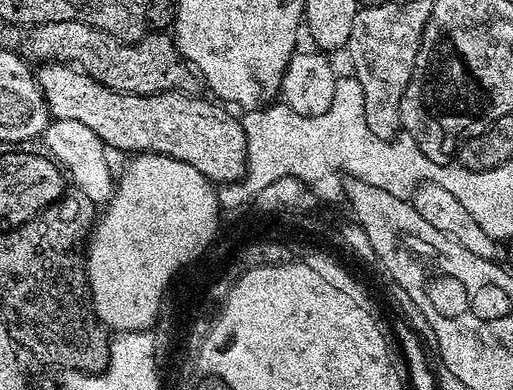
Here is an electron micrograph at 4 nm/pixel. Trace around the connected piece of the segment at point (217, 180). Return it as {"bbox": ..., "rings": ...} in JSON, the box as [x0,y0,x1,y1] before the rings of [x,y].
{"bbox":[36,62,248,186],"rings":[[[48,62],[41,68],[44,69],[36,72],[36,81],[44,91],[44,100],[48,104],[51,119],[82,122],[90,126],[90,130],[94,130],[94,134],[98,134],[98,138],[102,138],[102,142],[109,149],[117,148],[120,152],[128,152],[127,154],[163,152],[170,158],[194,166],[198,174],[202,174],[216,186],[237,183],[243,180],[244,173],[248,171],[248,146],[241,117],[235,111],[227,112],[224,109],[227,107],[215,99],[203,100],[200,96],[187,96],[184,90],[156,92],[153,96],[136,96],[132,92],[115,92],[105,88],[80,69],[73,68],[71,64]]]}

